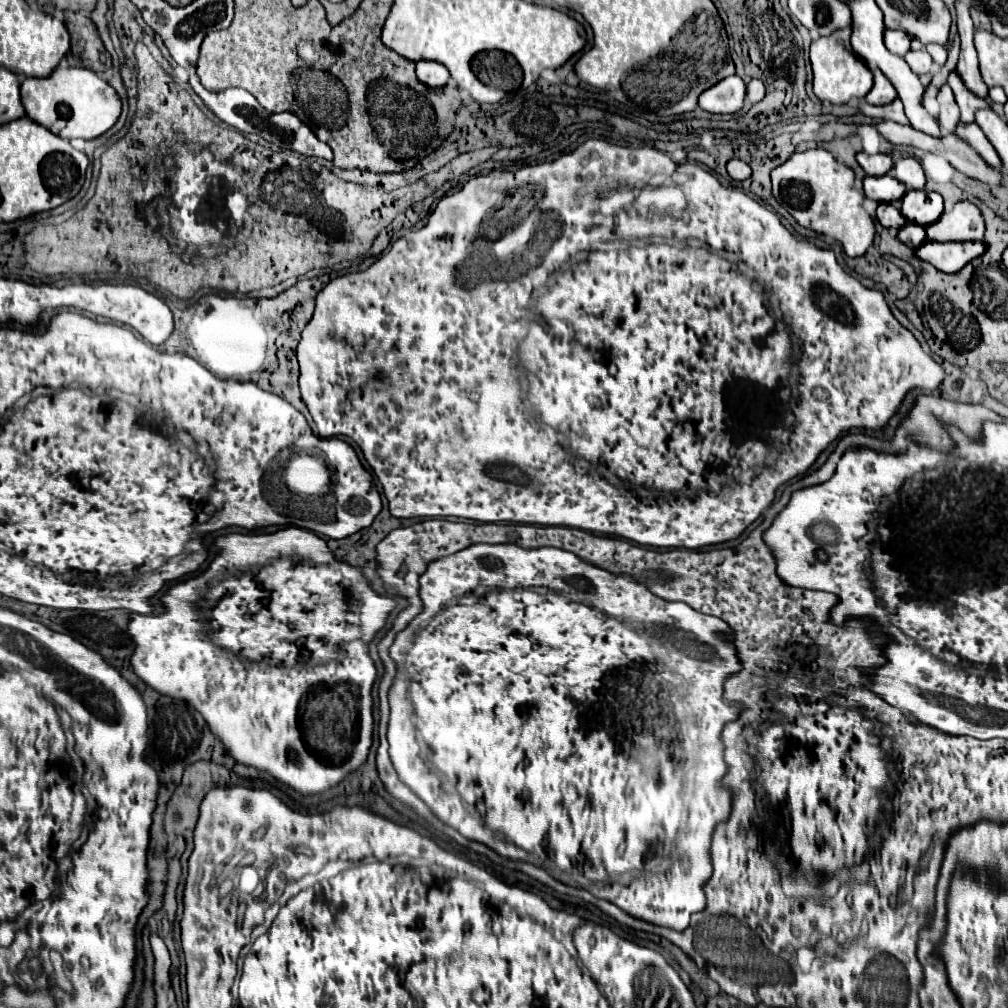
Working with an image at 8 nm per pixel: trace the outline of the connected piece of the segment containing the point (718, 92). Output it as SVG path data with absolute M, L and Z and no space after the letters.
M735 74L715 84L715 88L709 88L709 92L703 92L699 106L711 114L735 114L743 108L745 92L745 82Z

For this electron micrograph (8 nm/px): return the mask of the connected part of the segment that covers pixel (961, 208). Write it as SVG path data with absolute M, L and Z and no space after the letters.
M961 200L953 206L947 216L941 216L935 224L925 228L927 240L937 242L967 242L983 240L985 222L981 210L969 202Z

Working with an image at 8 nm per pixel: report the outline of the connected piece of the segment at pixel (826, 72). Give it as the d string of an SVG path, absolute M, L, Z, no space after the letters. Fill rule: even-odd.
M843 28L839 32L833 32L827 38L819 38L811 42L809 60L813 68L813 92L819 100L829 100L833 104L845 104L853 98L867 96L873 86L873 74L867 68L867 64L863 64L863 60L855 56L849 38L851 38L851 28Z

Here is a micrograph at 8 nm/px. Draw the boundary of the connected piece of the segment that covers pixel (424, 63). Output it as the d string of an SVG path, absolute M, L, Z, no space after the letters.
M419 60L417 62L417 78L427 86L433 86L433 88L445 86L449 76L451 76L449 70L435 60Z

